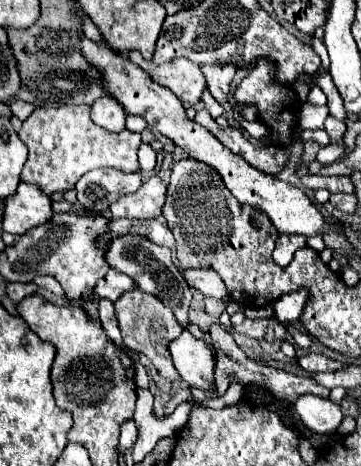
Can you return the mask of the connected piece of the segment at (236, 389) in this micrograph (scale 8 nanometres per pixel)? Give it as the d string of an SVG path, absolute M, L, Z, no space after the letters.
M231 384L229 390L227 390L227 394L225 394L223 398L219 398L219 400L205 400L205 402L201 402L201 404L203 404L203 406L211 406L211 408L223 408L223 406L227 406L227 404L239 402L241 396L243 396L243 392L245 392L245 388L243 388L241 384Z

